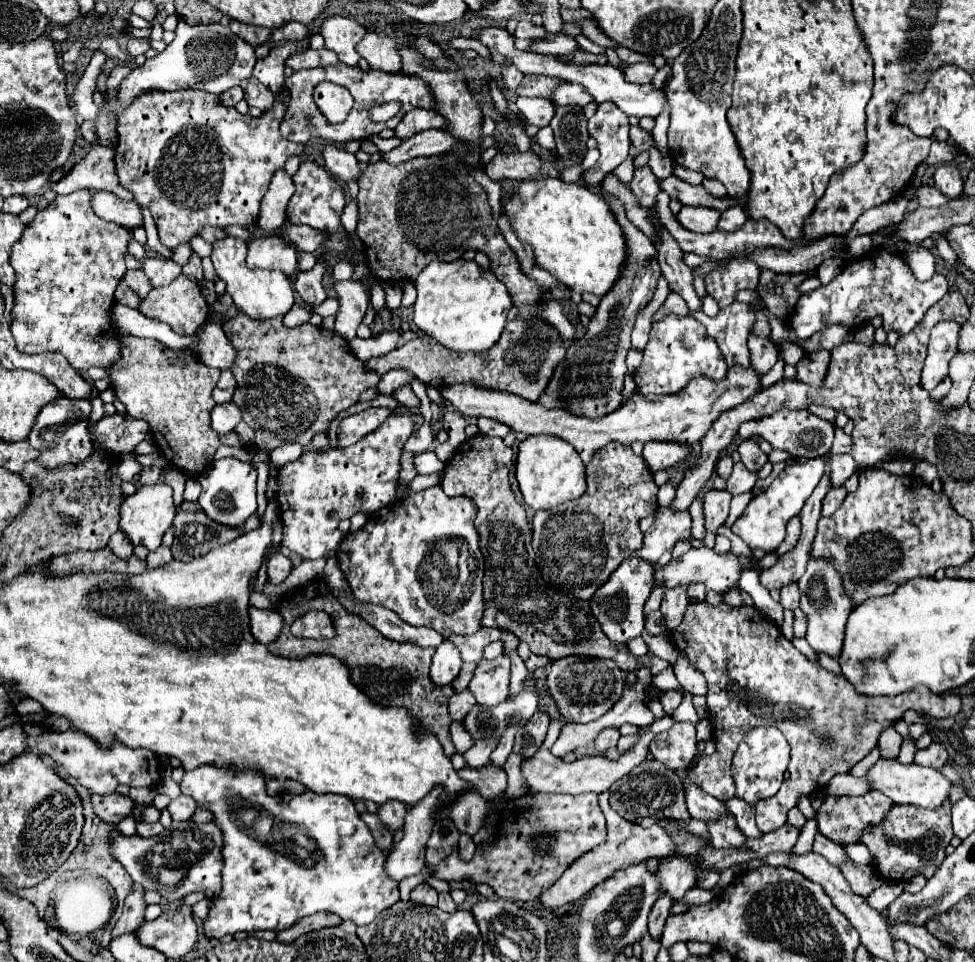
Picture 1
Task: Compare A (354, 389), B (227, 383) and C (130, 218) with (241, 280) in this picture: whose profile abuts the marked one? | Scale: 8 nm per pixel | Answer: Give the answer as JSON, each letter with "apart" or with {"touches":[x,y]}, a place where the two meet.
{"A":{"touches":[256,319]},"B":"apart","C":"apart"}

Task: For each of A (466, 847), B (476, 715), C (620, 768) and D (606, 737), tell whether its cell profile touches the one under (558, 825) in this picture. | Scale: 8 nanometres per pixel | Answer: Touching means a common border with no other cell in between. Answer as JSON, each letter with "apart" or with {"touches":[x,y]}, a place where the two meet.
{"A":{"touches":[464,859]},"B":"apart","C":{"touches":[563,793]},"D":"apart"}

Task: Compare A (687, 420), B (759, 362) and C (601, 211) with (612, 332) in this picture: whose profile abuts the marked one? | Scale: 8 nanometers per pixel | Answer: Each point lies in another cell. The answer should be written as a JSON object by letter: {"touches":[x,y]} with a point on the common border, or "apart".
{"A":{"touches":[575,414]},"B":"apart","C":{"touches":[623,239]}}

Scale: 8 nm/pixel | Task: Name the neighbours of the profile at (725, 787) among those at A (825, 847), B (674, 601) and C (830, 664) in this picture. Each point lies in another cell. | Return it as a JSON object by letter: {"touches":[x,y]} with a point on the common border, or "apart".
{"A":"apart","B":{"touches":[681,620]},"C":{"touches":[829,671]}}

